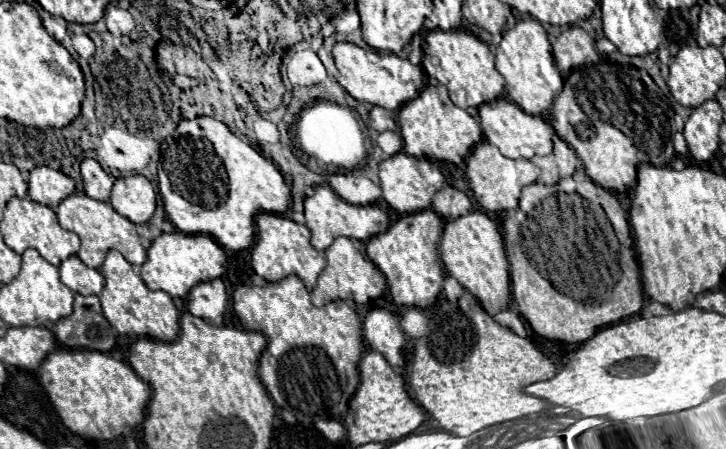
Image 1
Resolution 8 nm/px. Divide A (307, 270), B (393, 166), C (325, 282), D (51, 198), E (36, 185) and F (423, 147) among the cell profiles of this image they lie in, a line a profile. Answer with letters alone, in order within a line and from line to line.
A
B
C
D E
F

